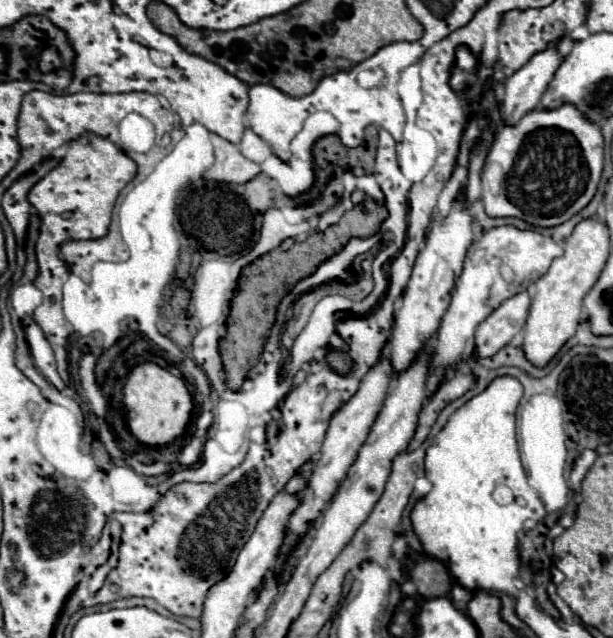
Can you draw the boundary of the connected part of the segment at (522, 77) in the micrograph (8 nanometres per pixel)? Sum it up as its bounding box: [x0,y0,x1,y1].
[500,43,560,125]

